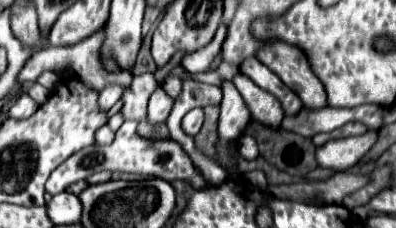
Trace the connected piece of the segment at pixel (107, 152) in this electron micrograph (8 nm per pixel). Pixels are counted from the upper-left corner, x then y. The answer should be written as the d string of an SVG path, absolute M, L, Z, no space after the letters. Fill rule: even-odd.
M124 122L120 130L116 132L116 138L110 146L90 146L86 150L76 152L70 156L66 162L62 162L48 178L46 182L46 192L48 194L58 194L64 192L70 184L78 180L86 180L90 174L98 170L112 170L112 172L134 172L134 174L146 174L146 176L156 176L168 182L174 180L188 180L188 182L200 182L200 178L192 170L192 160L186 154L186 150L170 138L170 142L146 142L146 138L138 138L138 122Z

